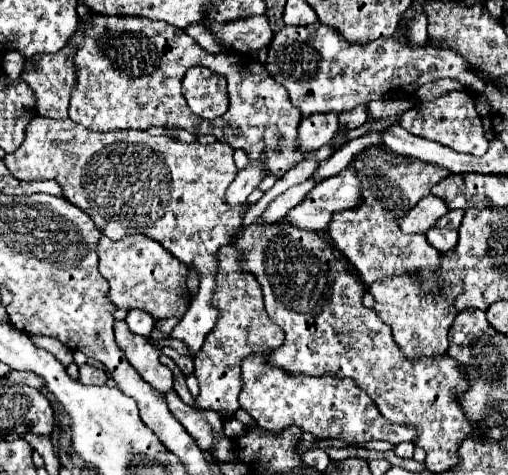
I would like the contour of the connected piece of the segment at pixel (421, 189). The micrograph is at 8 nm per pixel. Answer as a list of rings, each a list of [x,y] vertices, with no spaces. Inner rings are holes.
[[[368,147],[354,157],[354,165],[358,165],[360,169],[360,181],[366,201],[360,209],[350,209],[336,215],[332,219],[332,225],[328,227],[328,235],[356,267],[366,287],[382,277],[416,275],[422,283],[424,295],[444,295],[440,285],[440,251],[436,251],[424,235],[402,233],[396,225],[396,217],[412,209],[412,205],[416,205],[420,197],[426,197],[430,189],[450,173],[416,159],[408,159],[404,161],[404,165],[388,165],[384,157],[380,157],[380,149],[382,147]]]

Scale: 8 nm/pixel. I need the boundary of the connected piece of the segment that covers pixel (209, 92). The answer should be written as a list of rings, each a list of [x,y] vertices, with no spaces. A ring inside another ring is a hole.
[[[192,67],[184,75],[184,97],[192,113],[204,119],[216,119],[226,113],[228,97],[224,77],[214,75],[206,67]]]

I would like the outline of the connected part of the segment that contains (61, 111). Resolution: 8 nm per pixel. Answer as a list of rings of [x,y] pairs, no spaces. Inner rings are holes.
[[[66,45],[56,53],[46,53],[46,55],[34,55],[26,59],[24,69],[20,79],[30,85],[30,89],[36,95],[36,113],[42,117],[52,117],[52,119],[66,119],[68,117],[68,101],[70,101],[70,91],[74,85],[74,69],[72,69],[72,47]]]

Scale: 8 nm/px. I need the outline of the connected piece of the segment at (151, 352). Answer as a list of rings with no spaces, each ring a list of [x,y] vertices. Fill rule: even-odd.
[[[124,321],[114,323],[114,335],[118,347],[126,353],[130,365],[140,373],[140,377],[160,395],[166,395],[172,385],[172,371],[160,363],[160,347],[150,345],[148,339],[134,335]]]

